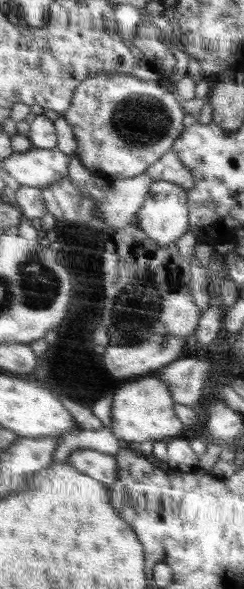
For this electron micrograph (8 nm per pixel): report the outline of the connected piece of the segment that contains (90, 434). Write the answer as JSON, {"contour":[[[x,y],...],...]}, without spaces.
{"contour":[[[107,427],[96,430],[79,429],[67,433],[59,442],[58,447],[52,452],[54,462],[65,462],[67,455],[78,448],[95,449],[110,455],[115,454],[123,444]]]}

